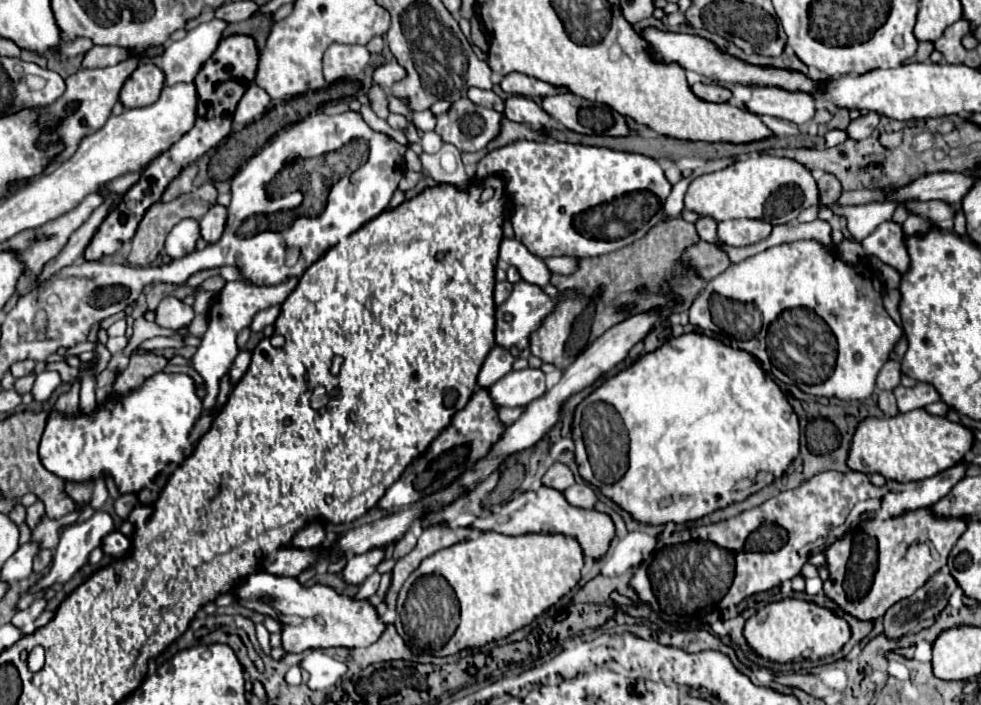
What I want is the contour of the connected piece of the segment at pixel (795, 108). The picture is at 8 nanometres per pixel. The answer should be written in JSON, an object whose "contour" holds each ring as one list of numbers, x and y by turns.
{"contour":[[757,86,755,90,751,90,747,110,753,114,767,114,803,124,815,114,815,98,811,98,811,94,791,94,787,90,775,88,763,90,763,86]]}

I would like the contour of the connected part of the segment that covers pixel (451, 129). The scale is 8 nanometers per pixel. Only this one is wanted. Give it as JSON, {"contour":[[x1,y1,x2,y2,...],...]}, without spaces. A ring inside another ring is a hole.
{"contour":[[459,98,449,112,437,116,435,132,463,152,477,152,499,134,501,116,491,108,471,104,469,98]]}

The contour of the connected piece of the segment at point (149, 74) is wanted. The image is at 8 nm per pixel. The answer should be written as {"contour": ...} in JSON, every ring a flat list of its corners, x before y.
{"contour":[[141,62,133,70,133,74,125,80,119,98,127,108,149,106,151,102,155,102,155,98,159,98,163,86,165,86,163,70,153,62]]}

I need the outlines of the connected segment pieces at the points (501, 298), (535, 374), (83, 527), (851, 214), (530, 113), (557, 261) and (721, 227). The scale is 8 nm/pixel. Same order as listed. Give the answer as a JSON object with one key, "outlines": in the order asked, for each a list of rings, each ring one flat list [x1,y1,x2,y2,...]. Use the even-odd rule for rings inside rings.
{"outlines":[[[497,282,497,286,495,286,495,304,499,306,501,302,505,302,509,298,511,290,513,290,513,284,509,284,509,282]],[[525,368,525,370,513,370,511,374,503,376,499,382,495,382,489,388,489,396,495,406,503,408,515,408,515,406,527,406,531,398,539,398,545,390,545,374,541,370]],[[97,510,89,520,71,524,59,538,59,546,53,556,51,570,31,588,31,592,49,588,55,582,69,582,79,568,89,560,89,554,101,546,103,538,115,530,113,518,107,512]],[[885,202,885,204,867,204,867,206,835,206,831,204,829,208,833,210,835,216,843,216,847,220,847,230,855,240,863,240,875,226,883,224,889,220,895,212,899,202]],[[509,96,505,100,505,118,509,118,511,122,519,122,519,124,527,124,533,128,541,128,547,126,549,118,547,114,543,114,543,108,525,96]],[[559,256,559,258,547,258,545,264,553,274,571,274,571,272,575,272,577,260,569,258,569,256]],[[739,218,717,224,717,236,727,246,749,246,765,240,771,234,771,224]]]}

